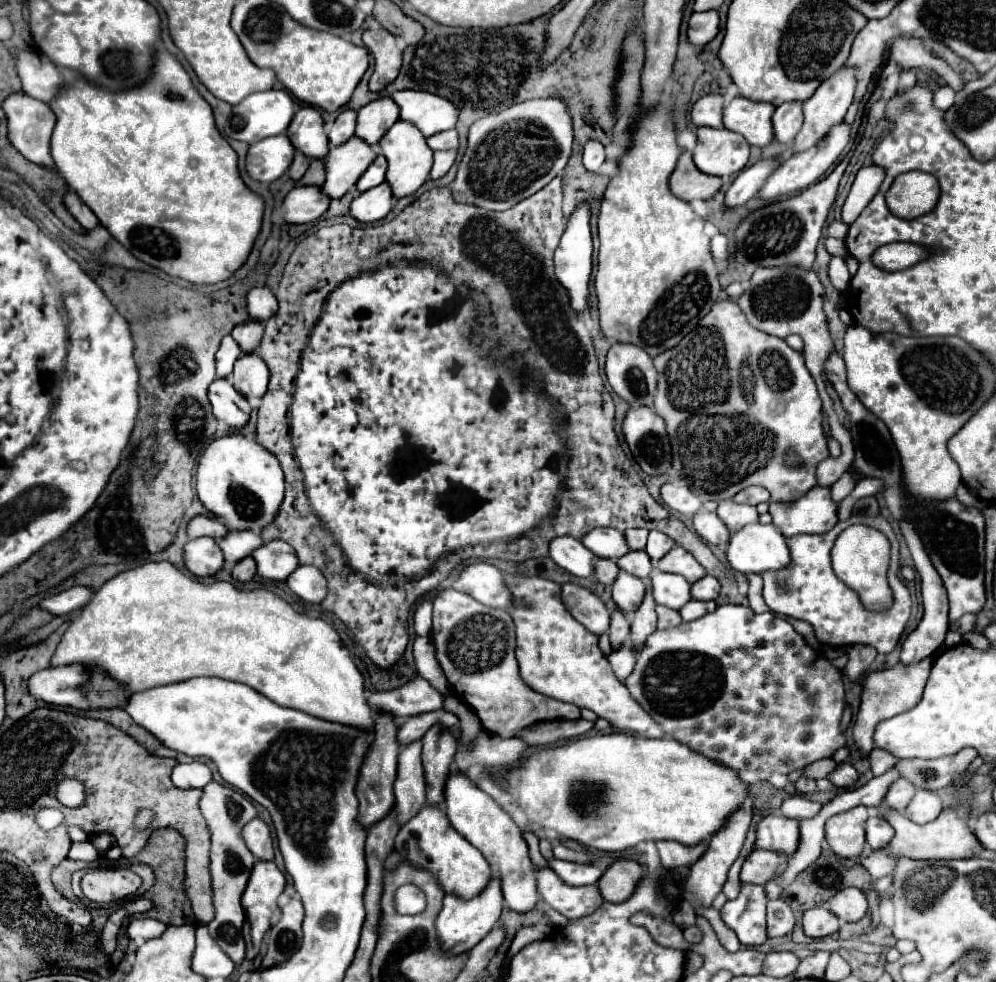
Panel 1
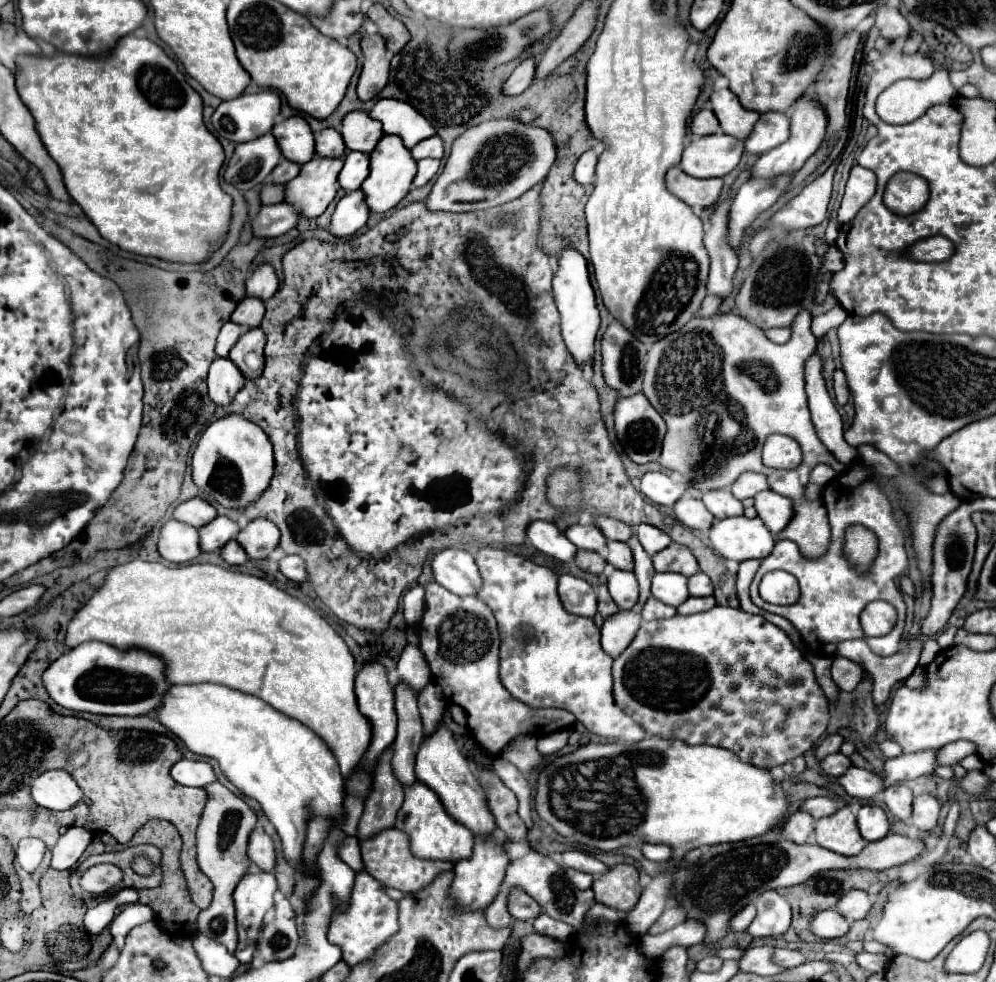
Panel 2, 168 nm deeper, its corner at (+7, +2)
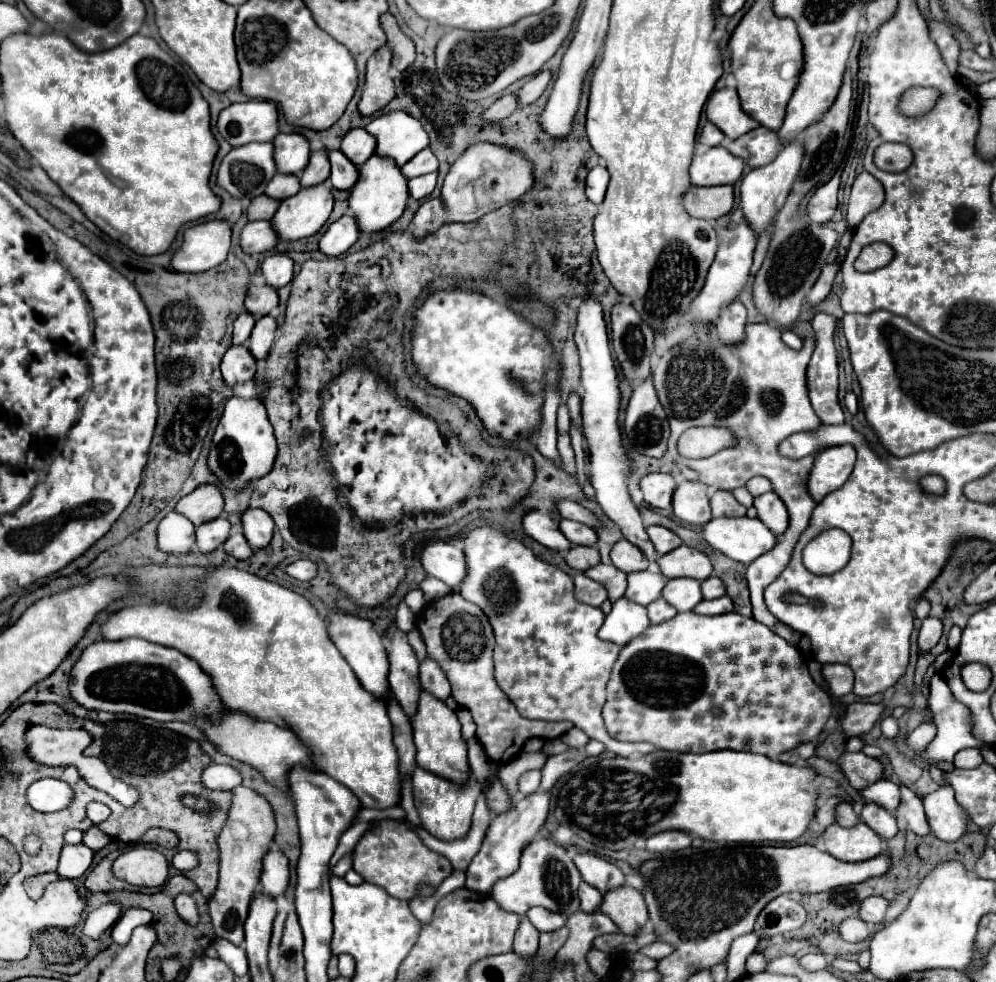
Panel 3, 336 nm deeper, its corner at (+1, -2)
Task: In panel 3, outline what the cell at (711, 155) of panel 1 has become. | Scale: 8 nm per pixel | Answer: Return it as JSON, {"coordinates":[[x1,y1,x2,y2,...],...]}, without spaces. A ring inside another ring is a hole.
{"coordinates":[[723,146,709,148,705,154,695,154,689,174,693,186,719,186,735,184,743,174,743,158,731,154]]}

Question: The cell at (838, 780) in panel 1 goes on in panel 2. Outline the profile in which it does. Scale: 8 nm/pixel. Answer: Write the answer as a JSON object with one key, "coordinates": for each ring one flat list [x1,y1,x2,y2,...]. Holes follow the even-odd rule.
{"coordinates":[[851,766,841,778,839,784,845,788,845,792,859,800,875,800,883,790,885,784,881,784,881,776,857,766]]}

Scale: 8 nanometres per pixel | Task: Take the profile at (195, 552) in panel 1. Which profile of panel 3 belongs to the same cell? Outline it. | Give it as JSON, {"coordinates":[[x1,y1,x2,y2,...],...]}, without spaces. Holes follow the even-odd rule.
{"coordinates":[[169,512,159,522,159,550,167,554,187,554,195,546,195,526,179,512]]}

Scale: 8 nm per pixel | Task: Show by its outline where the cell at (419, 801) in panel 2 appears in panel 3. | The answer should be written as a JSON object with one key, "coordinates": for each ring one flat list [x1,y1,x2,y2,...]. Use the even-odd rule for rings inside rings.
{"coordinates":[[415,768,411,784,413,784,413,798,415,798,415,808,419,812,419,818,421,818,421,826,429,834,445,842,453,842,467,836,467,832,471,830,471,816,473,816,475,800,481,792,481,786,473,776,465,786,457,786,427,770]]}

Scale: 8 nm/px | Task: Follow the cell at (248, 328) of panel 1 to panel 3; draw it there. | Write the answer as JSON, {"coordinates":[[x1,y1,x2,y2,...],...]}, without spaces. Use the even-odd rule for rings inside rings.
{"coordinates":[[251,286,245,298,245,310,255,318,271,314,279,304,279,296,271,286]]}

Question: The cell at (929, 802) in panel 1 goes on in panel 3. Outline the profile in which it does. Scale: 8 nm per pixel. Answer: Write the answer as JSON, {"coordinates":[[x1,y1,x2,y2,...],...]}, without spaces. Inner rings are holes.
{"coordinates":[[941,786,937,792,923,798,927,822,931,832,945,842,957,840,965,832,967,814,957,804,955,792,951,786]]}

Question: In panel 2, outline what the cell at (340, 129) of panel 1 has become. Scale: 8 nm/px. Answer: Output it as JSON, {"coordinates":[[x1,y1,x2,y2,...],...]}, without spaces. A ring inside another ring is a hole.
{"coordinates":[[325,128,315,133,315,152,325,158,337,158,345,154,345,144,341,134,333,128]]}

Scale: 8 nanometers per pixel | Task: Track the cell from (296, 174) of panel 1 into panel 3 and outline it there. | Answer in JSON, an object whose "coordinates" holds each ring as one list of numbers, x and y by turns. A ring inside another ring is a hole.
{"coordinates":[[277,172,277,174,271,178,271,182,267,184,265,194,271,196,271,198,277,198,277,200,283,200,283,198,293,196,295,192,299,192,299,188,301,188,301,182,299,182,297,176]]}

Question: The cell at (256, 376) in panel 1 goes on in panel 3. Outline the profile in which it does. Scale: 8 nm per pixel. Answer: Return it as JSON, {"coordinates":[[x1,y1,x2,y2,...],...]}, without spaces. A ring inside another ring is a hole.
{"coordinates":[[271,316,257,320,257,324,249,336,249,344,247,344,247,348,255,360,263,360,269,356,269,350,275,340,275,330,277,330,277,322]]}

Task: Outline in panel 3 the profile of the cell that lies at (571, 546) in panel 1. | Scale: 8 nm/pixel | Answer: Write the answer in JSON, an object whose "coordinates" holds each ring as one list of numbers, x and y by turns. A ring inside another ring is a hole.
{"coordinates":[[533,510,523,518,523,528,533,540,555,552,569,552,573,546,559,530,559,524,549,514,543,514,539,510]]}

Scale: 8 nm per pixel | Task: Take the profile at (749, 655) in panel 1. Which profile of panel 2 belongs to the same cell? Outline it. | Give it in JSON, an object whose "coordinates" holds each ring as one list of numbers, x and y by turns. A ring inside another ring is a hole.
{"coordinates":[[715,606,715,608,711,608,707,612,699,612,699,614,689,614,689,616,675,614,673,618,643,622,637,636,633,638,633,642,625,648,625,652,621,652,621,656,617,656,613,660,613,700,625,714,629,714,637,724,641,724,641,728,645,728,645,732,649,736,683,740,685,744,691,744,691,746,693,744,711,744,711,746,727,748,727,750,735,752,743,762,749,762,749,764,772,771,773,779,781,786,787,777,781,764,791,762,799,754,805,754,825,734,825,728,829,724,829,702,815,680,813,666,801,656,801,652,793,646,789,636,785,636,785,632,781,632,777,626,769,624,763,616,747,614,741,608,731,608,731,606]]}

